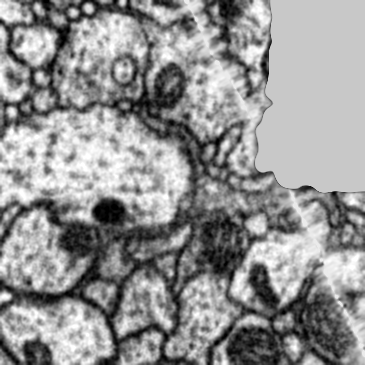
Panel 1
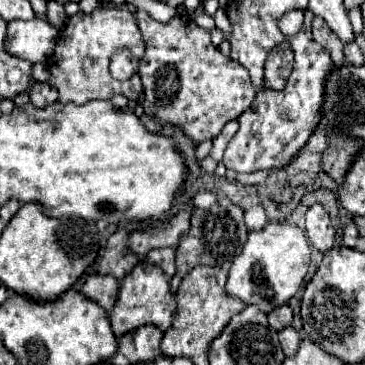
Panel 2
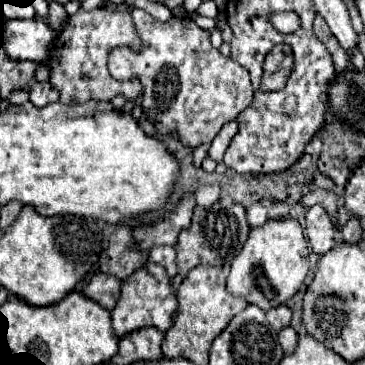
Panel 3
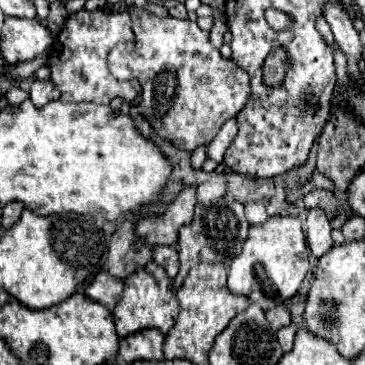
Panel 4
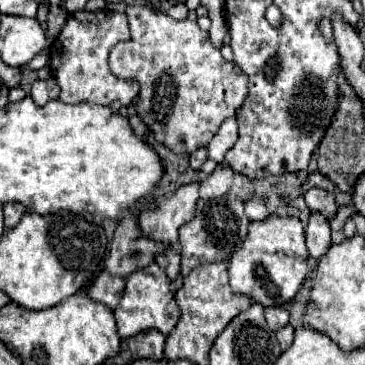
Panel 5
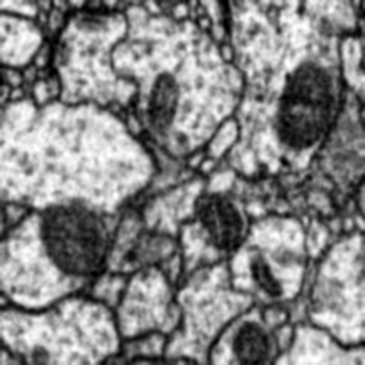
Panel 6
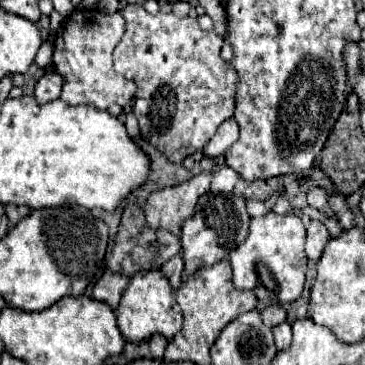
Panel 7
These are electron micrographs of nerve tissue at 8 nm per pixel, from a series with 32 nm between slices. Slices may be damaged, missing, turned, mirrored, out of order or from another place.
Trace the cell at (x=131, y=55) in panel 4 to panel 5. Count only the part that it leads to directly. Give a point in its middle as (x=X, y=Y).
(x=187, y=89)

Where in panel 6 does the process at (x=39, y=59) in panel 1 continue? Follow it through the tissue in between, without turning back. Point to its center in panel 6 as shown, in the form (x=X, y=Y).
(x=16, y=40)

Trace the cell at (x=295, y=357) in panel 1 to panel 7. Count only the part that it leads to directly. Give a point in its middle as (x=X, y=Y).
(x=283, y=334)

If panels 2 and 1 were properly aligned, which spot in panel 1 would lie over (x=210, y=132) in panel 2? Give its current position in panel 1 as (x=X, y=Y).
(x=213, y=137)

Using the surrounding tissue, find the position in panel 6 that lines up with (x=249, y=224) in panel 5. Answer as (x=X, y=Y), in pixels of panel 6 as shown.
(x=249, y=224)

